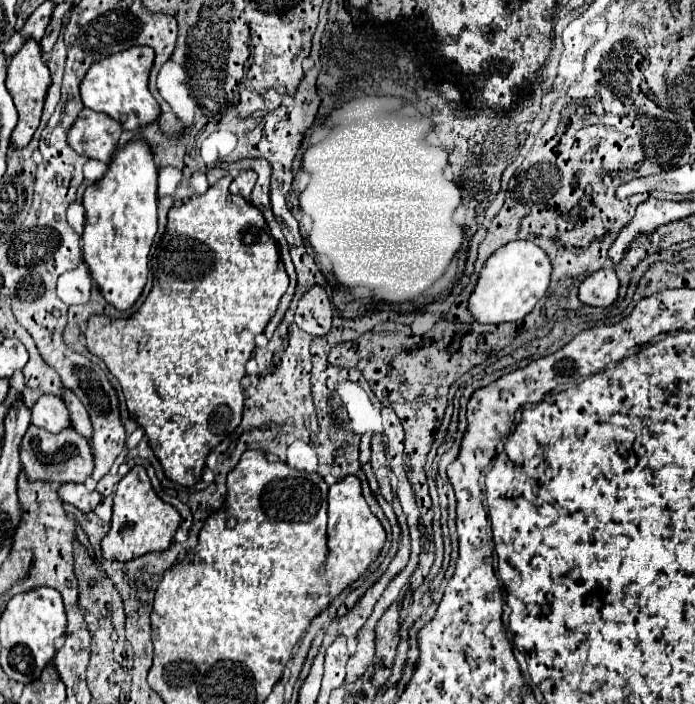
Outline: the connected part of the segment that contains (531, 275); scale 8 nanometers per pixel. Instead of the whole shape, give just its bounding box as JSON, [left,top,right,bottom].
[467,241,551,323]

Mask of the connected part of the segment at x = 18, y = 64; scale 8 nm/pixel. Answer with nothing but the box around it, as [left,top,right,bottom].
[5,39,51,149]

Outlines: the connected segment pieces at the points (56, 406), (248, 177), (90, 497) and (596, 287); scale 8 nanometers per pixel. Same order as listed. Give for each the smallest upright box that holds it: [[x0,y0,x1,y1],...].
[[31,393,71,433],[231,171,257,199],[57,483,101,513],[577,267,619,307]]

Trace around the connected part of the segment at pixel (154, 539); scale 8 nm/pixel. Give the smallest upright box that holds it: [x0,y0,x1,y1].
[101,465,181,561]

